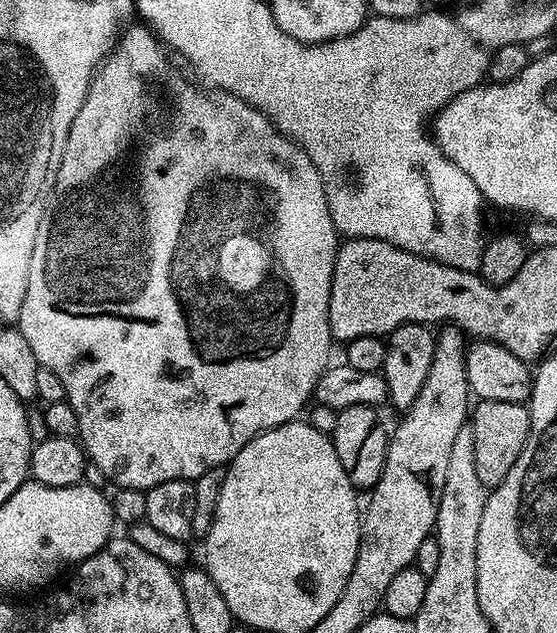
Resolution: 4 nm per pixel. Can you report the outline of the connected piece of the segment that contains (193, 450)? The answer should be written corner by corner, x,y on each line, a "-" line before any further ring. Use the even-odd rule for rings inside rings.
140,24
131,26
129,30
126,28
105,60
97,66
83,107
79,107
79,115
75,115
75,123
71,123
67,143
61,146
63,159
57,172
57,181
53,184
53,192
48,198
45,215
39,223
39,235
35,235
35,251
31,251
31,267
27,275
27,287
19,318
19,328
23,339
27,339
27,343
31,343
31,351
35,351
38,366
47,371
55,371
55,375
59,375
59,383
63,383
65,400
75,411
79,444
84,449
86,458
95,467
99,467
107,481
117,489
144,489
147,491
159,483
168,481
194,482
207,471
228,466
233,457
239,455
239,451
243,451
243,447
247,447
247,443
251,439
255,439
261,433
271,431
275,427
286,425
289,421
298,420
302,416
303,410
310,404
311,398
317,392
319,379
331,365
329,348
335,341
335,334
329,326
329,300
333,286
333,272
339,252
339,246
337,246
339,234
337,226
333,224
333,212
329,209
330,194
328,192
325,194
326,178
321,170
315,167
313,160
292,139
281,133
266,113
259,111
254,105
249,105
234,93
226,93
224,89
216,87
200,89
199,86
192,85
173,66
172,59
165,54
166,46
163,44
162,38
148,24

